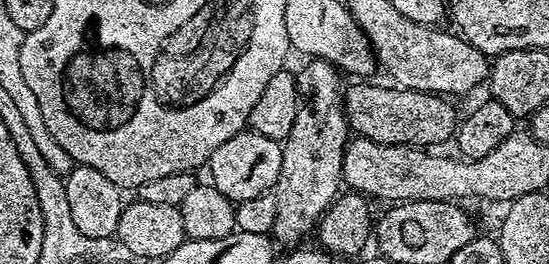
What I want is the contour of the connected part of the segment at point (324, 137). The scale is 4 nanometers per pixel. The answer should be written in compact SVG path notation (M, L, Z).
M310 58L306 63L309 64L295 75L297 94L303 105L298 106L295 125L291 125L291 133L287 133L281 143L283 165L279 165L279 177L272 189L275 225L271 235L278 244L300 244L300 239L308 231L310 234L320 223L322 215L333 206L343 187L341 157L351 138L349 120L339 106L339 96L343 91L342 72L326 59Z

